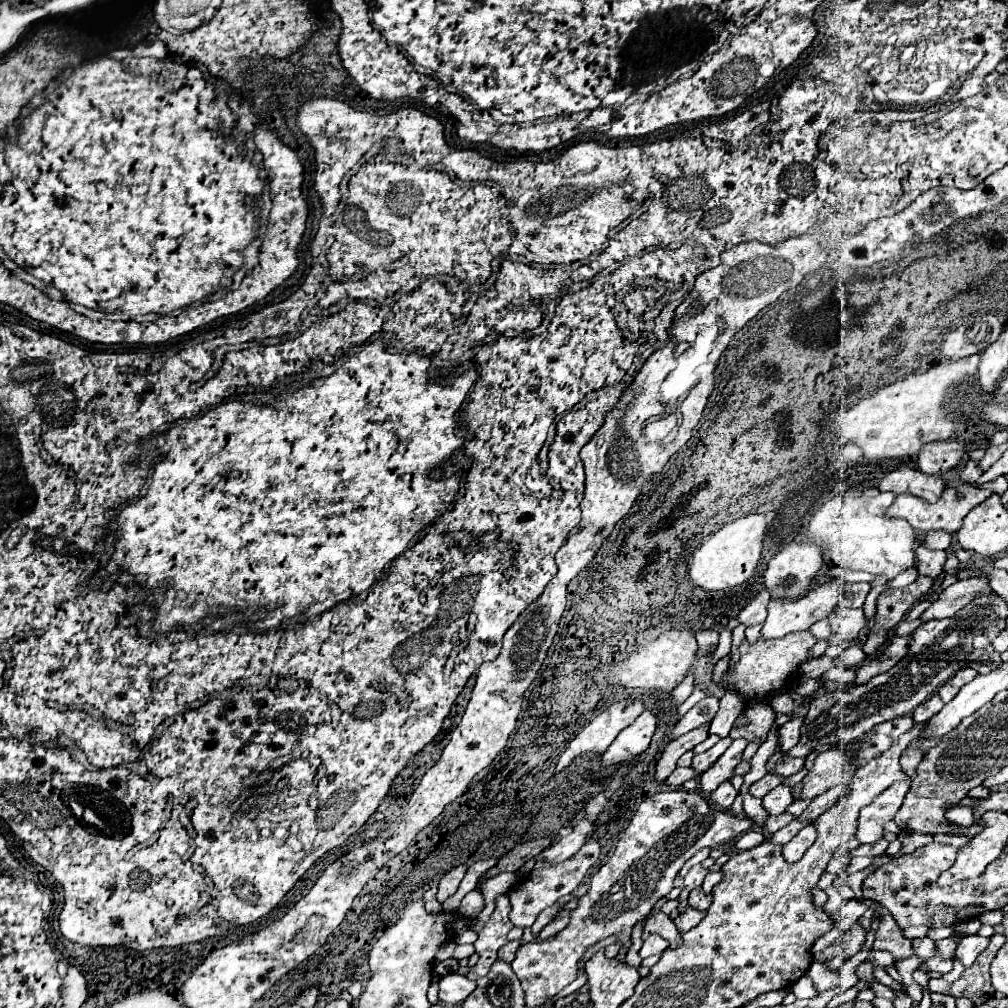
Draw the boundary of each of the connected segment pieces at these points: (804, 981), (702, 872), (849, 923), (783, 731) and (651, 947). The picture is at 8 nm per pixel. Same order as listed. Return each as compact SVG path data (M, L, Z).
M804 974L794 986L792 986L792 992L796 994L796 998L816 998L820 992L816 990L814 982Z
M702 864L692 866L692 868L690 868L690 872L688 872L688 874L686 874L686 878L684 878L684 886L686 886L688 890L700 888L700 886L702 886L702 882L704 882L704 878L706 878L706 874L708 874L708 868L704 868Z
M852 899L839 910L839 926L842 933L850 930L867 910L862 899Z
M792 718L790 722L786 722L778 732L780 732L780 748L784 752L788 752L790 748L794 748L800 740L800 728L802 728L804 720L802 718Z
M650 934L650 936L644 940L642 948L640 948L640 956L642 956L642 958L648 958L648 956L652 956L652 954L658 954L658 956L660 956L666 948L668 948L668 942L666 942L664 938L660 938L658 934Z

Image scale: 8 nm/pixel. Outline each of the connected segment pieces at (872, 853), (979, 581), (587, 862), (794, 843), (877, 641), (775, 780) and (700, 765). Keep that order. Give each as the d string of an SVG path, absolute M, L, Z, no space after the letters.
M882 838L874 844L860 844L858 848L850 852L851 857L862 856L862 857L877 857L888 848L888 842Z
M986 574L972 576L966 580L958 580L956 584L948 586L936 602L920 616L924 622L936 620L936 618L952 618L958 610L968 606L972 600L976 600L982 594L992 594L994 590L990 588L990 580Z
M590 838L588 844L584 844L584 848L576 856L572 856L572 858L560 862L560 864L554 864L554 866L532 870L530 876L528 876L528 882L518 882L508 892L510 902L512 902L512 912L510 912L512 924L518 926L518 928L530 928L544 908L552 906L560 896L570 894L582 882L588 868L598 860L598 854L600 854L600 844L598 844L598 840Z
M808 824L790 842L786 842L782 846L784 860L786 862L798 862L804 856L804 852L814 844L814 840L816 840L816 828L812 824Z
M918 576L916 582L912 582L910 586L906 588L888 588L884 590L876 604L876 624L874 628L870 630L870 636L868 636L868 642L862 646L864 654L866 656L872 656L878 652L880 646L886 644L888 640L888 632L892 628L896 628L908 610L912 610L912 606L932 590L934 586L934 580L928 578L928 576Z
M766 774L764 778L760 778L758 782L754 782L754 784L750 786L750 794L756 796L756 798L764 798L772 788L776 788L778 784L782 784L782 780L784 780L784 778L780 778L780 776Z
M722 738L714 748L710 748L708 752L704 752L704 754L698 754L698 756L694 756L694 760L692 760L692 768L698 772L698 774L704 774L724 752L726 752L726 748L732 744L732 738Z

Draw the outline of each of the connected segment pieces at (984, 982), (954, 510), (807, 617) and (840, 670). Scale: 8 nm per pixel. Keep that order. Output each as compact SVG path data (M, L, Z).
M994 934L990 938L990 946L986 952L982 952L976 962L964 970L962 978L956 980L954 984L946 982L944 978L932 978L928 984L930 992L940 992L940 994L950 994L954 998L968 998L974 1004L982 1004L988 998L994 996L994 988L990 984L990 962L994 960L998 948L1006 942L1004 936Z
M962 484L960 488L946 488L942 492L942 496L938 498L938 502L934 504L924 504L924 500L916 498L916 496L908 496L908 494L900 494L896 496L894 504L888 508L890 516L896 518L904 518L910 522L910 526L918 532L918 534L926 534L930 530L944 530L948 534L956 534L962 528L962 520L964 516L978 504L982 504L986 498L992 496L992 490L986 488L978 488L972 484Z
M836 578L834 582L826 582L826 584L820 584L820 586L814 586L810 588L804 596L800 598L772 598L770 604L768 604L768 618L766 618L766 624L762 628L762 636L764 638L782 638L790 632L800 632L800 630L808 630L816 620L822 620L822 618L828 618L832 614L832 610L836 608L838 604L838 598L840 598L840 586L844 584L846 580L844 578Z
M834 666L824 674L824 680L834 680L836 684L854 684L856 672L846 666Z

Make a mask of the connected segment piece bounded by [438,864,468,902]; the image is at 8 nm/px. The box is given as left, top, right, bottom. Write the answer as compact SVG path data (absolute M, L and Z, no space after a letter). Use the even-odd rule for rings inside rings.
M460 864L460 866L452 868L450 872L446 872L446 874L442 876L442 880L440 880L440 884L438 884L438 902L444 902L448 896L452 896L452 894L458 890L458 884L460 884L460 880L464 878L466 870L468 870L468 866Z

